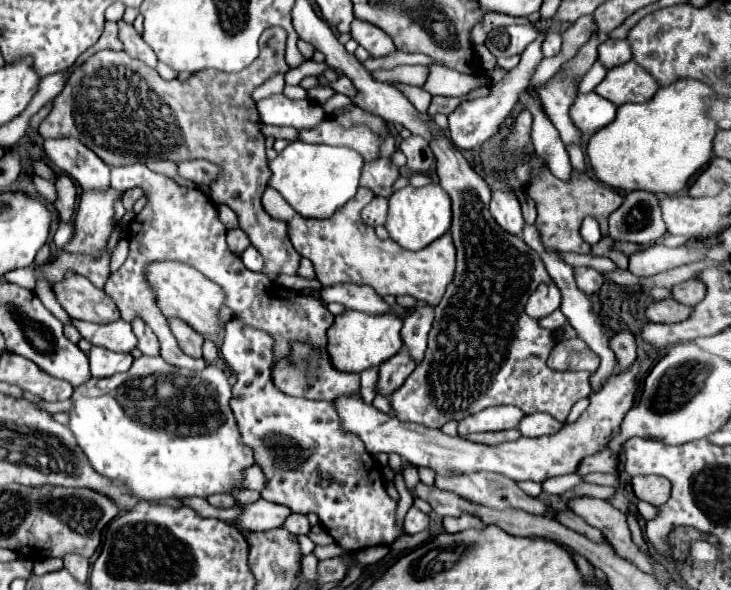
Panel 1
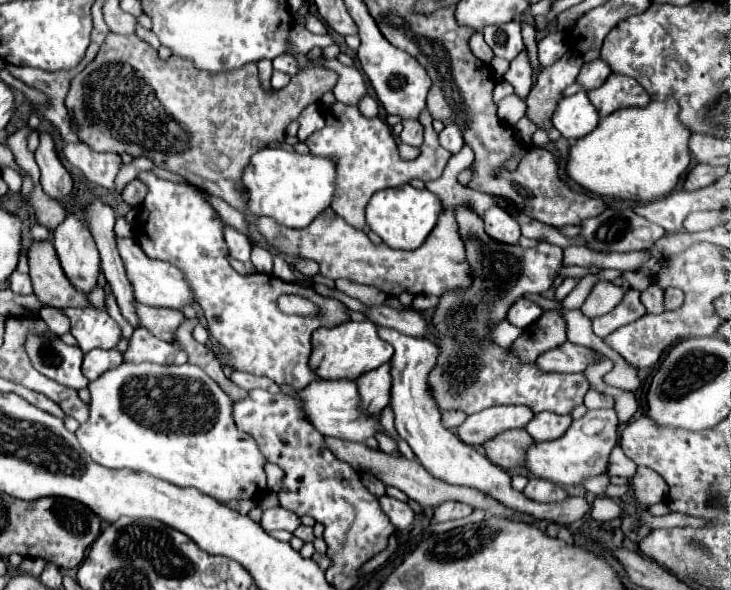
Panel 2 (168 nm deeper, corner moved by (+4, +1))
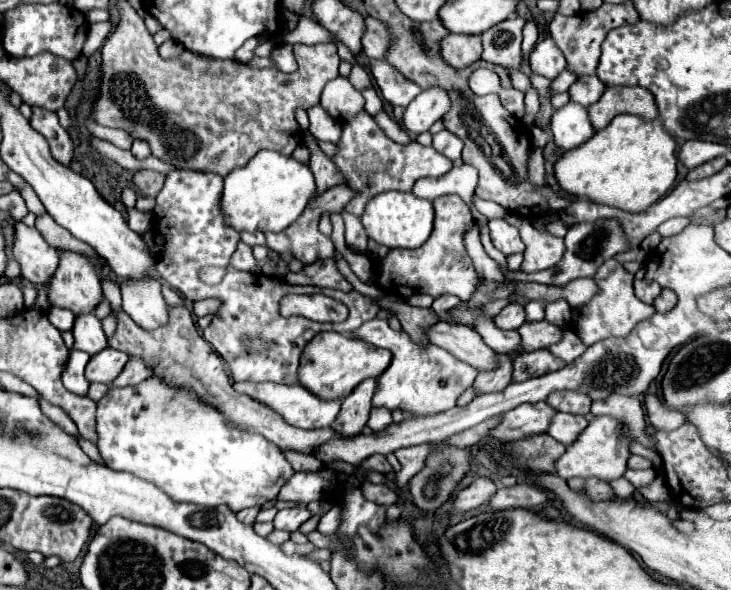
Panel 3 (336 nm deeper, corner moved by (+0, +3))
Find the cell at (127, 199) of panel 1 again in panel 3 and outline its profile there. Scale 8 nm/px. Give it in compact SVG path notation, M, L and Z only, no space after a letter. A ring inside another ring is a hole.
M138 170L132 178L136 192L140 196L150 196L150 198L158 196L164 180L166 180L166 176L160 174L160 172L154 172L154 170Z

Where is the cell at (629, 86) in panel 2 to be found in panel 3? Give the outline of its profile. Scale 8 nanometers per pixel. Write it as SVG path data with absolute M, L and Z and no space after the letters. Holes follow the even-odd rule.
M612 86L606 88L602 98L596 104L588 106L588 116L594 130L600 130L610 124L618 114L638 114L646 120L658 116L654 96L640 86Z

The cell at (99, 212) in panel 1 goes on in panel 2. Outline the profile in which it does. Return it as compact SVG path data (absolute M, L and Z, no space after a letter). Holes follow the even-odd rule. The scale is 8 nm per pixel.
M68 216L54 232L54 248L70 284L90 294L100 274L100 256L84 224Z

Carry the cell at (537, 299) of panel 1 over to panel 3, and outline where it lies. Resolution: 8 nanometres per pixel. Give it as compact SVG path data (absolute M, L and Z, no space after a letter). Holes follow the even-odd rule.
M508 304L498 316L496 316L496 326L504 330L518 330L526 322L526 312L522 304Z

